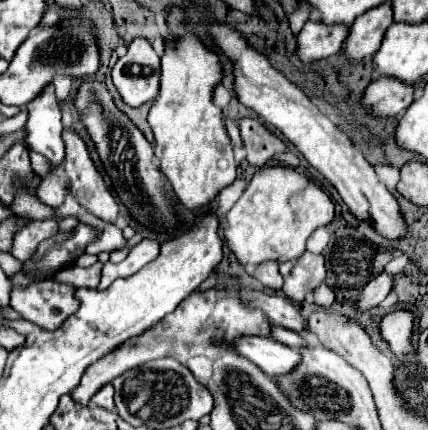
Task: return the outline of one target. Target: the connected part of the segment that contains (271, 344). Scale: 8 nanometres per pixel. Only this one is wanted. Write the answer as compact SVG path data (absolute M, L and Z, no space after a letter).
M240 337L232 343L232 349L256 363L270 377L282 377L284 373L292 373L294 365L300 363L300 353L276 339Z

